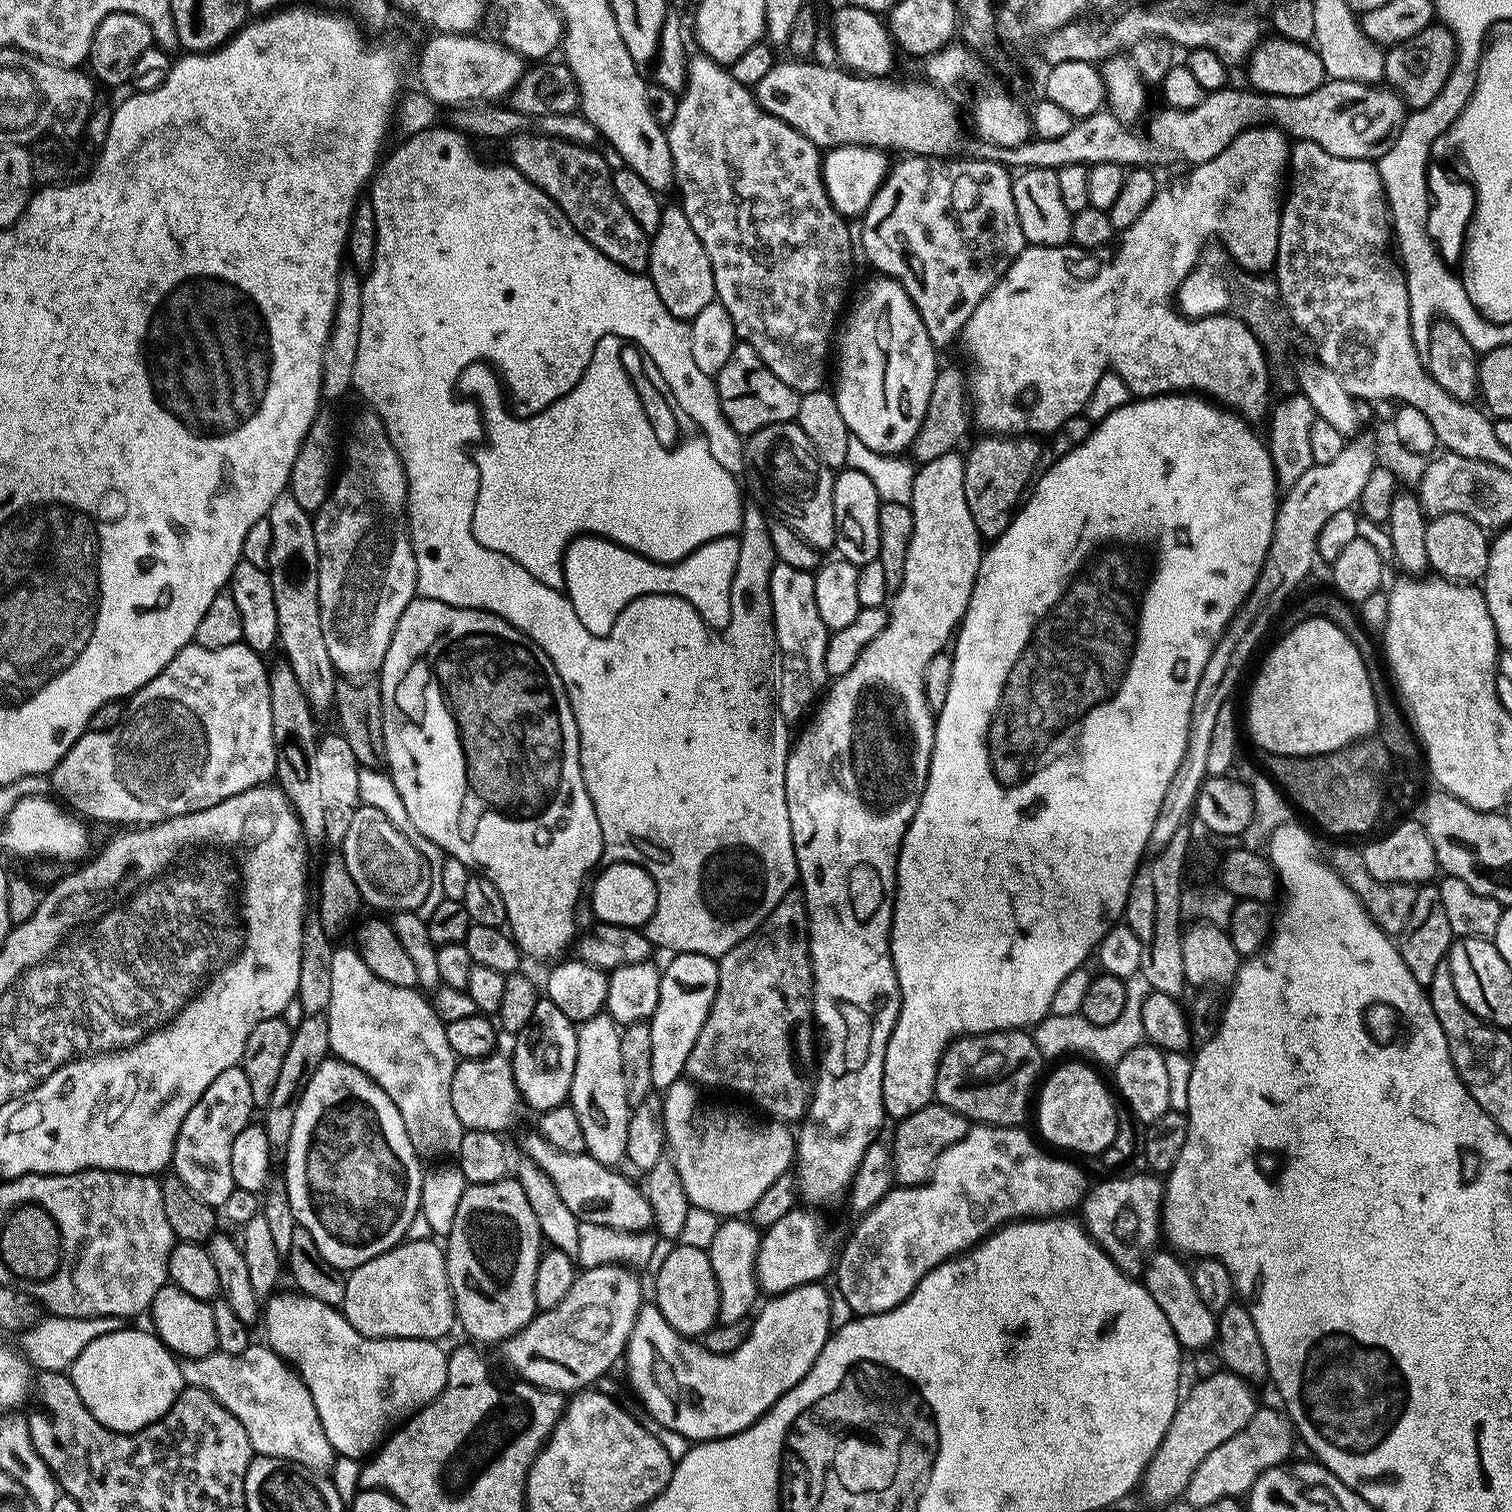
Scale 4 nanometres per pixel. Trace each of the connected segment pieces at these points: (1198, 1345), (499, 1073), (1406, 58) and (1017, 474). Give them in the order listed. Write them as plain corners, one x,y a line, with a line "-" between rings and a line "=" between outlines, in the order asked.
1153,1251
1148,1257
1142,1273
1144,1289
1158,1302
1162,1314
1166,1314
1166,1322
1170,1322
1170,1330
1174,1330
1174,1338
1181,1349
1200,1352
1203,1348
1211,1349
1216,1343
1217,1313
1210,1310
1210,1306
1202,1303
1198,1290
1194,1290
1192,1273
1189,1265
1183,1264
1181,1257
1175,1251
=
493,1054
484,1056
481,1060
460,1060
454,1070
454,1082
450,1088
450,1102
454,1105
454,1111
458,1114
458,1122
462,1122
465,1130
486,1130
487,1132
507,1133
507,1128
512,1128
516,1124
516,1119
520,1116
522,1101
520,1091
514,1078
511,1059
507,1055
=
1434,22
1426,26
1426,30
1414,34
1414,38
1406,38
1406,42
1391,45
1384,57
1384,80
1387,87
1395,89
1409,109
1425,108
1430,106
1430,102
1434,102
1434,98
1438,98
1454,70
1456,39
1448,25
=
984,434
979,438
981,440
964,456
964,493
970,518
974,518
974,526
985,541
991,542
997,540
1008,529
1008,523
1012,521
1033,479
1032,472
1037,471
1036,463
1040,457
1042,444
1041,441
1036,441
1039,439
1028,434
1023,436

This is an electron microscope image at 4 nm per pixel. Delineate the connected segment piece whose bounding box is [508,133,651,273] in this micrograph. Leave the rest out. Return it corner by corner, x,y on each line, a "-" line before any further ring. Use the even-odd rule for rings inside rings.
520,133
509,139
508,146
511,165
550,197
592,246
631,272
647,269
651,239
618,198
612,168
597,149
540,133

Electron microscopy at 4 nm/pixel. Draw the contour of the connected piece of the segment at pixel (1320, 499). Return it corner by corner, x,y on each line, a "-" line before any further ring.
1349,439
1344,445
1342,454
1338,454
1338,458
1334,458
1334,462
1313,464
1310,470
1306,470
1306,474
1302,474
1302,478
1298,478
1298,482
1294,482
1294,486
1290,486
1283,493
1276,510
1270,550
1266,554
1264,565
1256,579
1256,585
1252,587
1252,593
1244,600
1244,605
1241,606
1239,612
1228,623
1228,629
1220,635
1220,640
1210,654
1210,662
1206,662
1206,670
1202,670
1202,678
1198,678
1198,686
1194,690
1194,702
1190,706
1190,728
1196,728
1196,724
1200,724
1200,728
1208,728
1208,732
1214,734
1214,725
1218,722
1218,710
1222,710
1222,706
1233,699
1232,691
1235,690
1236,683
1239,682
1240,675
1243,674
1244,667
1247,666
1248,659
1252,656
1252,651
1259,646
1260,639
1267,634
1268,627
1271,626
1272,619
1276,616
1276,611
1283,606
1284,599
1307,578
1312,563
1317,563
1316,543
1318,534
1322,532
1322,526
1326,526
1328,519
1333,514
1338,514
1338,510
1352,508
1359,501
1362,486
1366,486
1370,474
1378,466
1376,452
1372,449
1371,442
1360,439

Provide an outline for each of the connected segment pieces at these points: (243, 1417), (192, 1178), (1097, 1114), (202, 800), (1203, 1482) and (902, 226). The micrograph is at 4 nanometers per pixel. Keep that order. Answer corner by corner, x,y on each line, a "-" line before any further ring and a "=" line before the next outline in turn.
253,1342
237,1356
217,1350
197,1360
185,1359
180,1366
185,1385
206,1390
242,1422
255,1455
277,1456
321,1474
331,1473
338,1457
322,1430
310,1390
283,1356
261,1344
=
243,1067
222,1070
210,1086
206,1086
206,1094
190,1106
190,1114
186,1114
186,1122
178,1130
178,1138
174,1146
174,1154
170,1165
171,1171
202,1202
212,1208
223,1209
226,1198
230,1198
230,1190
234,1190
234,1174
230,1170
230,1149
234,1147
234,1138
253,1119
254,1105
250,1094
250,1082
246,1078
=
1064,1064
1061,1068
1054,1069
1049,1074
1048,1081
1045,1084
1043,1081
1039,1085
1038,1100
1040,1096
1040,1105
1037,1108
1035,1105
1034,1120
1036,1116
1037,1122
1040,1123
1041,1134
1053,1144
1053,1146
1051,1145
1053,1149
1065,1148
1068,1152
1081,1152
1084,1156
1096,1158
1106,1150
1106,1146
1110,1146
1110,1142
1114,1142
1118,1104
1110,1088
1110,1093
1108,1093
1107,1086
1100,1081
1099,1074
1095,1072
1097,1069
1092,1068
1087,1068
1084,1064
=
194,642
186,645
169,664
146,686
132,693
124,709
124,719
119,720
110,730
105,732
87,731
70,746
70,750
54,766
50,773
52,792
73,813
81,817
89,816
92,820
101,820
104,824
124,824
120,826
147,826
158,824
175,816
185,816
198,810
206,810
210,806
218,806
226,798
234,794
242,794
251,788
267,785
276,774
276,747
274,734
270,730
270,686
268,685
268,668
263,664
261,653
241,642
234,646
222,646
222,650
206,650
=
1257,1407
1254,1418
1245,1428
1238,1430
1234,1438
1226,1438
1222,1446
1210,1450
1210,1454
1202,1458
1198,1470
1194,1470
1188,1483
1186,1501
1190,1507
1203,1510
1210,1506
1210,1502
1243,1497
1261,1474
1277,1468
1291,1457
1288,1455
1292,1452
1294,1441
1292,1421
1279,1407
1276,1408
=
905,155
903,158
891,165
888,169
888,176
882,182
880,189
874,194
870,206
865,210
862,217
862,246
866,246
866,258
871,267
876,267
877,273
897,280
910,294
918,314
922,318
922,326
926,326
926,334
930,334
932,343
937,346
948,344
952,339
959,337
964,331
970,314
990,294
994,285
1004,277
1006,270
1015,262
1025,250
1026,241
1022,234
1022,226
1018,226
1018,210
1014,210
1014,194
1012,193
1013,177
1009,169
1003,164
995,164
992,160
971,158
972,160
956,160
960,158
941,158
939,156
913,156

